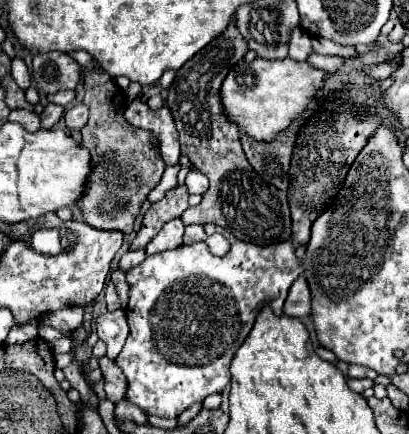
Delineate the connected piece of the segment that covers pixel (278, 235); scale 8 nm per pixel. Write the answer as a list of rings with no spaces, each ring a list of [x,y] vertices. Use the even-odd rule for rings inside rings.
[[[230,22],[228,28],[214,38],[204,50],[192,56],[178,72],[168,88],[166,104],[172,112],[176,128],[180,132],[182,154],[190,158],[196,170],[208,176],[210,190],[202,196],[202,202],[184,212],[182,222],[188,224],[218,224],[232,232],[236,238],[250,244],[278,244],[292,236],[292,220],[286,192],[266,186],[266,182],[252,172],[242,144],[240,130],[232,124],[220,102],[220,86],[228,76],[230,68],[244,58],[248,46],[240,40],[236,24]]]

